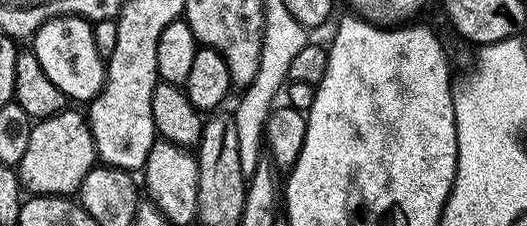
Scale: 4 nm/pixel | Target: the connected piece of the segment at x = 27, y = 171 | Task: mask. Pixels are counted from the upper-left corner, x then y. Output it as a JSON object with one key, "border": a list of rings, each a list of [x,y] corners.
{"border":[[[65,111],[33,124],[30,147],[18,166],[19,184],[29,194],[37,197],[75,198],[86,175],[90,175],[90,171],[97,168],[98,156],[89,118],[83,112],[72,112]]]}

